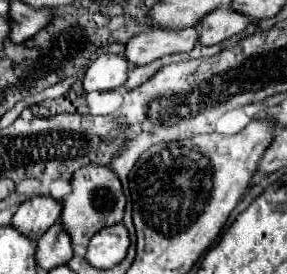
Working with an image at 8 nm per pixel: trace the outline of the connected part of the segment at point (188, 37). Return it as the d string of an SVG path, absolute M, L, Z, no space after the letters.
M154 26L148 32L142 32L130 38L124 54L132 66L144 66L166 54L190 52L196 42L198 42L196 28L172 30L172 28Z

